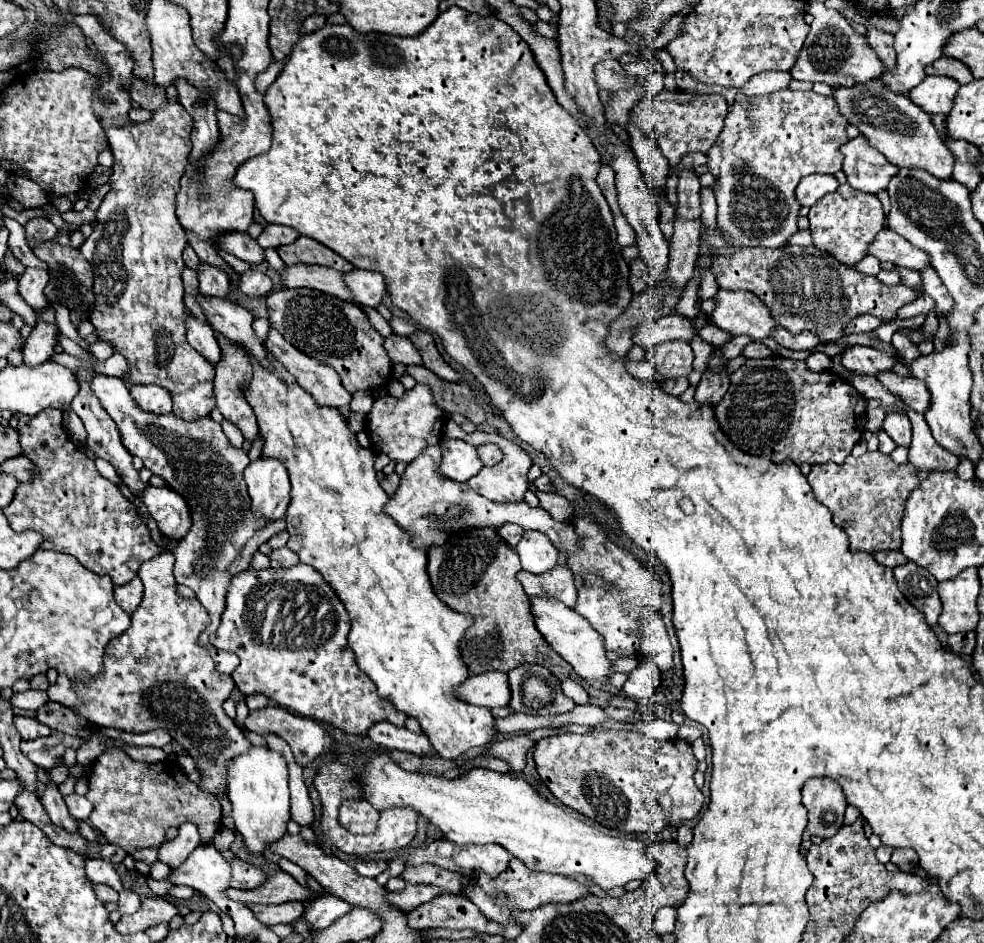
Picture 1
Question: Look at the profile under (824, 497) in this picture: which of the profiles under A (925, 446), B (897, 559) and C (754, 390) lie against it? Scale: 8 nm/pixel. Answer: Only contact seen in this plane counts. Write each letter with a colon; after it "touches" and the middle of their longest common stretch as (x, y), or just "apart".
A: touches (913, 465)
B: touches (885, 550)
C: touches (831, 461)

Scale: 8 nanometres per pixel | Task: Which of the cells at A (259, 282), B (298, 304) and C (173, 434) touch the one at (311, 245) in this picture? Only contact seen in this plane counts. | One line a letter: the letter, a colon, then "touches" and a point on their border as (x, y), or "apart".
A: apart
B: apart
C: apart

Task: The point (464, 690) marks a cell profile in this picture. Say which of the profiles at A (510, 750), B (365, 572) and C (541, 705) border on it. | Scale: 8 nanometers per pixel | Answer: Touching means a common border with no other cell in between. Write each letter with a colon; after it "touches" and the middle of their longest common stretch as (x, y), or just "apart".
A: apart
B: touches (466, 701)
C: touches (509, 689)

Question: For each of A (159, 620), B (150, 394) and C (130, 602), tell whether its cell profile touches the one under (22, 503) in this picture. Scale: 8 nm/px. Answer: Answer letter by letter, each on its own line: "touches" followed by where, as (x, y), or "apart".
A: touches (147, 560)
B: apart
C: touches (127, 582)

